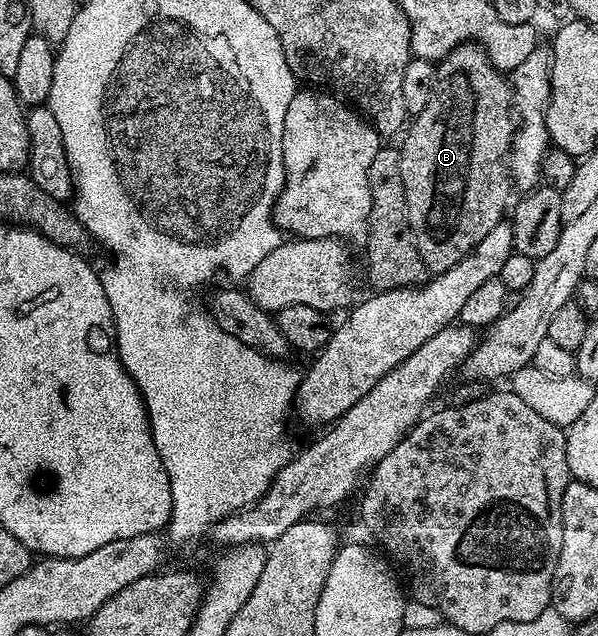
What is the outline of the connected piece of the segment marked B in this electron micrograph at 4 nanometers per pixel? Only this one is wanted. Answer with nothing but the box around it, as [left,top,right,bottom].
[400,43,515,275]

